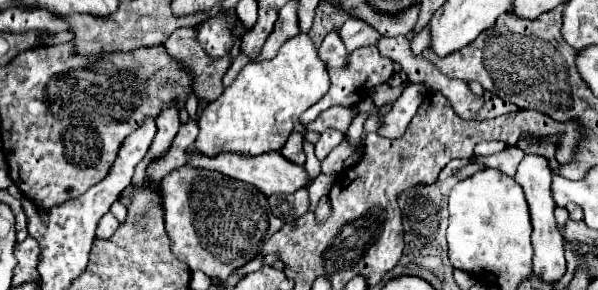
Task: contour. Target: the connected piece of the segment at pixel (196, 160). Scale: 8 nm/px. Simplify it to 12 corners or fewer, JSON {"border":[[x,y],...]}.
{"border":[[280,152],[258,158],[188,154],[188,164],[222,172],[272,194],[306,188],[304,166]]}

